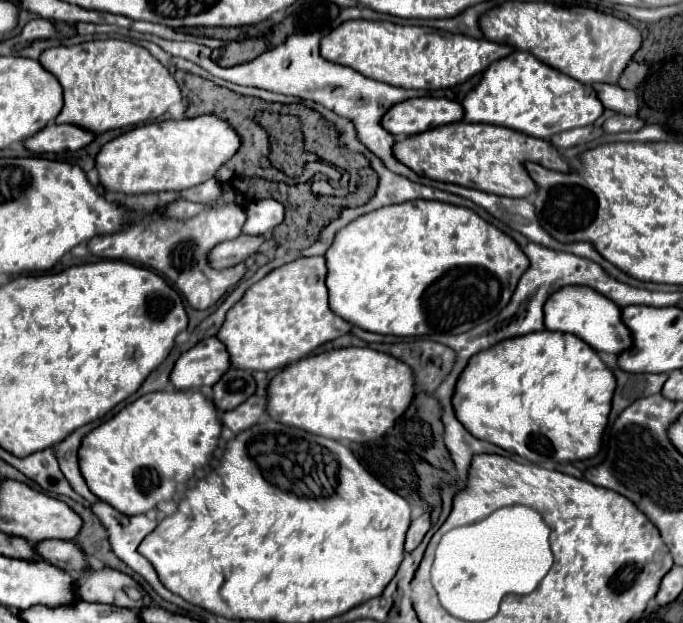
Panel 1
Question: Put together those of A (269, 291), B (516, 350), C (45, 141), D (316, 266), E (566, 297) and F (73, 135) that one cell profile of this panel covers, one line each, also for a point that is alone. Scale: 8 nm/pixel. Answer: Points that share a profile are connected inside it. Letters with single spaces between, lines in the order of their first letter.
A D
B
C F
E

